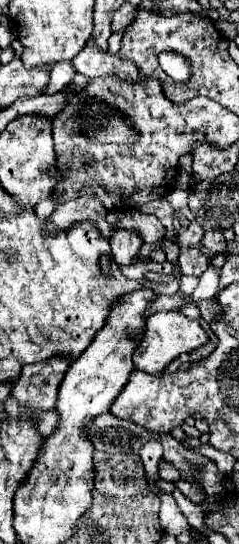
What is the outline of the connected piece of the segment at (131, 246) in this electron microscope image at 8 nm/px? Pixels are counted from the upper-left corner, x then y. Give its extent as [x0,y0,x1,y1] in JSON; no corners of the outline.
[100,230,140,274]

